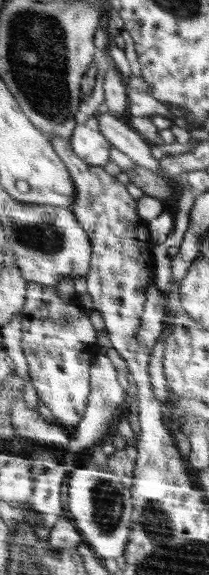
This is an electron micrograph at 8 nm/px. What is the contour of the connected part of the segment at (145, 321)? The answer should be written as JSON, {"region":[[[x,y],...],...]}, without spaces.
{"region":[[[156,285],[150,287],[145,314],[141,316],[141,328],[137,332],[137,341],[141,346],[152,349],[159,339],[164,326],[165,309],[161,294],[164,293]]]}

